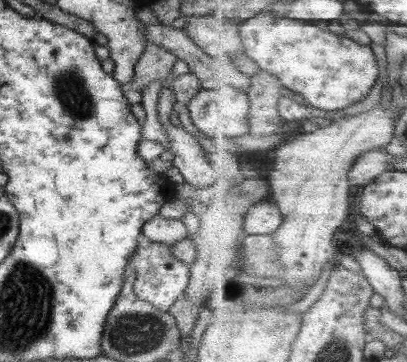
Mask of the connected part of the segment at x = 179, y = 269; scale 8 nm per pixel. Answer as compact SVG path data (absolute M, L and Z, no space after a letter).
M172 244L152 245L145 248L136 248L134 255L128 260L128 265L135 270L134 293L141 299L146 300L155 308L169 311L171 305L183 294L190 281L190 265L177 260L170 251Z

